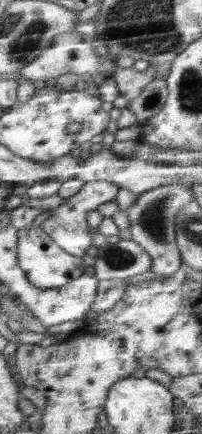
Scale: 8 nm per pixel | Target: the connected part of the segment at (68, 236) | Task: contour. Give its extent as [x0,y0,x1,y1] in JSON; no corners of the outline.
[41,181,120,258]

